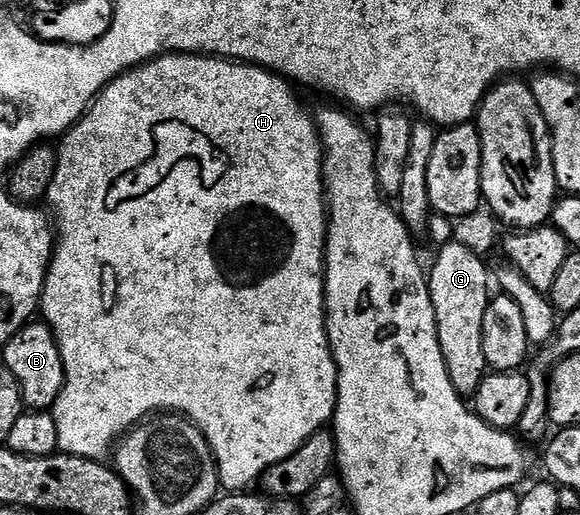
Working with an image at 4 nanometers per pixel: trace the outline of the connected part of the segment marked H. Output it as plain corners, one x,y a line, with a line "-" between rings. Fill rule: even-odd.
175,53
163,55
131,69
129,73
117,77
112,84
99,93
93,105
86,110
78,124
70,128
70,132
61,138
57,146
58,162
56,175
52,175
52,187
46,193
45,200
54,208
52,225
56,230
54,257
50,260
46,282
42,288
40,317
49,325
54,333
56,343
60,347
60,355
64,363
64,387
53,407
56,419
56,435
58,447
63,453
81,455
93,461
102,461
111,456
116,442
130,432
135,425
147,420
155,411
169,411
171,414
185,415
194,422
194,426
208,439
210,450
218,464
218,479
221,488
226,491
246,491
250,484
257,482
262,474
269,471
276,463
288,459
311,437
312,434
325,430
333,422
334,408
338,402
338,368
334,362
334,353
330,350
330,340
326,334
326,227
328,224
328,206
326,204
326,186
324,184
324,150
322,139
318,136
315,118
302,110
300,102
283,78
268,69
260,69
256,65
248,65
236,61
228,61
221,57
195,55
193,53

